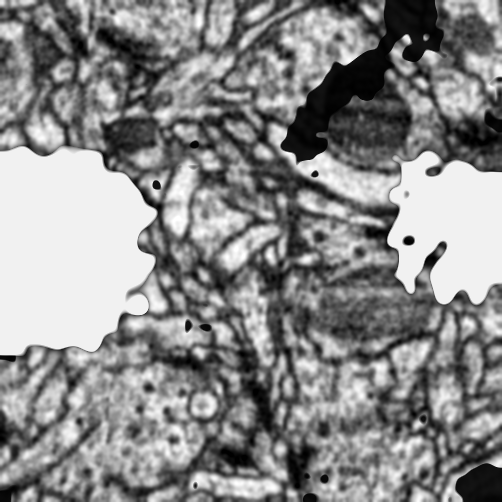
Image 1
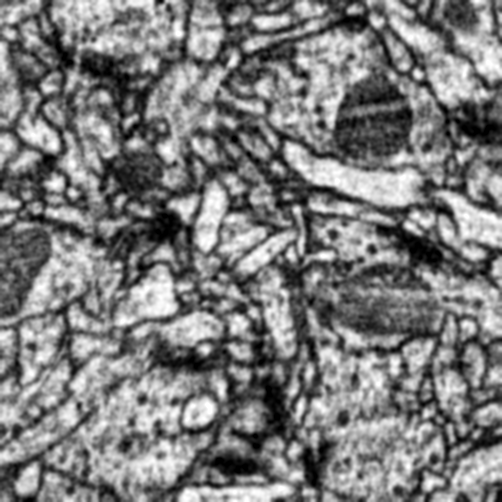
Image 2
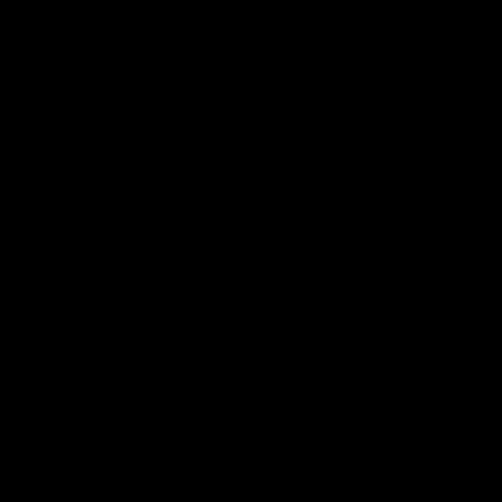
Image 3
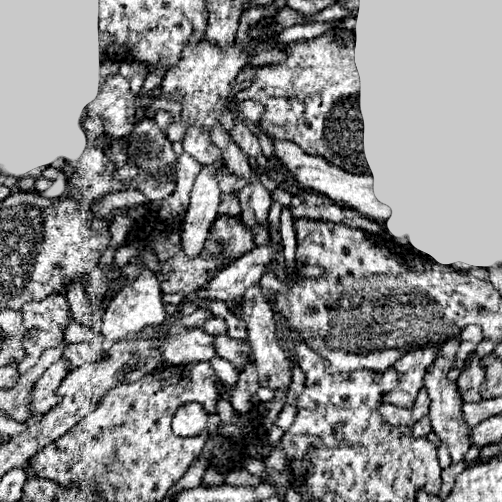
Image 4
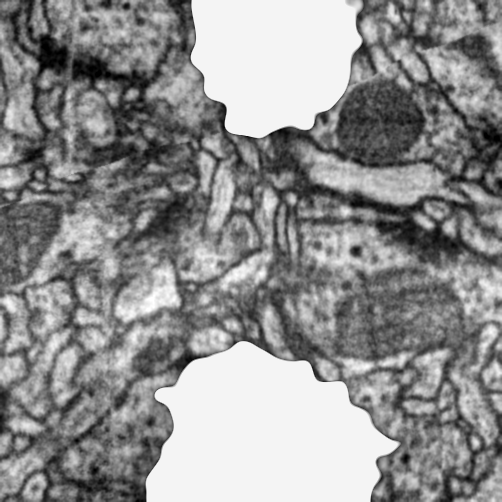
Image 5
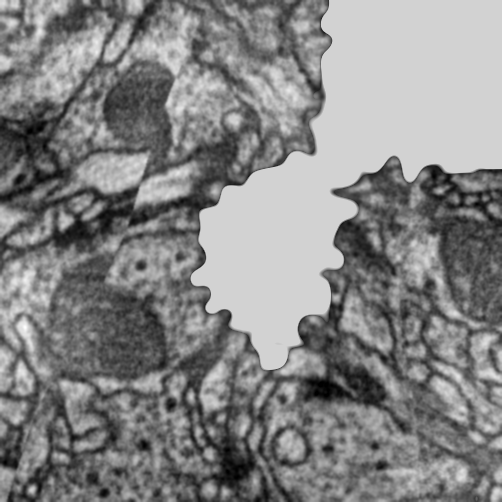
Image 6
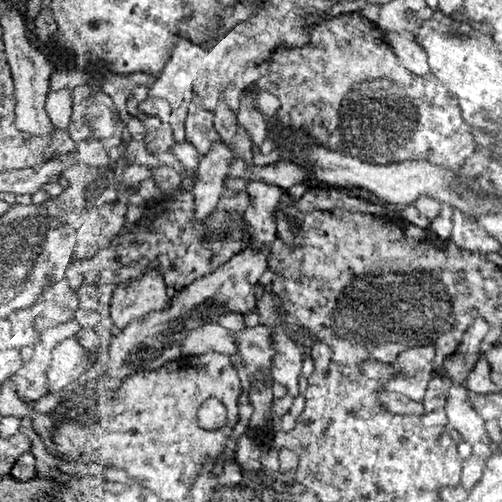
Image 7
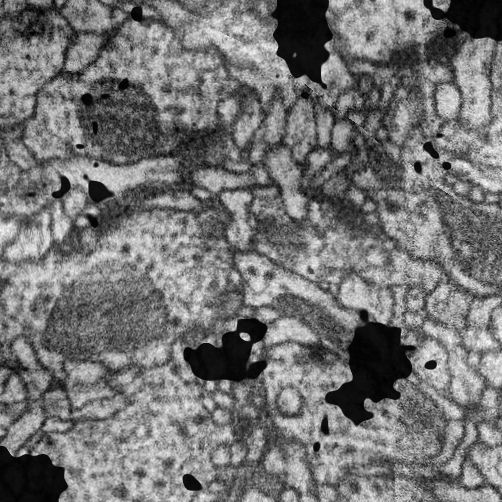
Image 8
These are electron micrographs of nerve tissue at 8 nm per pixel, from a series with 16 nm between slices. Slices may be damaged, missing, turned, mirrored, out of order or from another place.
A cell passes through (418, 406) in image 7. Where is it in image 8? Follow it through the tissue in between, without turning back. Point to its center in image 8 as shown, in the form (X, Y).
(100, 409)

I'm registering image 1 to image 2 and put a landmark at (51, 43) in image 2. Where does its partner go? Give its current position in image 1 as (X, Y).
(67, 29)

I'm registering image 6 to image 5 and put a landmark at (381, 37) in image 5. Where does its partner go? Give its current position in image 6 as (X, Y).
(125, 8)

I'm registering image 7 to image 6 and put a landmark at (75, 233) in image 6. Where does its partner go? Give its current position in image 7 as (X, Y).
(431, 238)

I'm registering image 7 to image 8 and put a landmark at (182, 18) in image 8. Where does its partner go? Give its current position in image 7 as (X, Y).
(311, 12)

